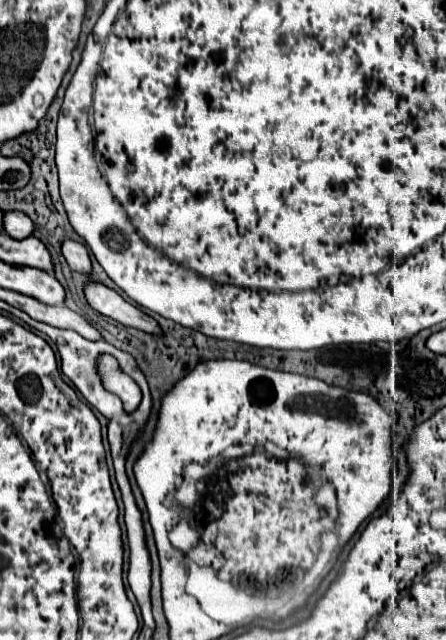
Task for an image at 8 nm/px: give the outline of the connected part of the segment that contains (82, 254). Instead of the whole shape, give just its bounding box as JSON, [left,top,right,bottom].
[61,239,91,273]

